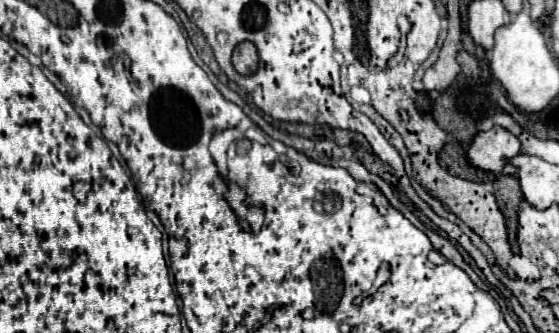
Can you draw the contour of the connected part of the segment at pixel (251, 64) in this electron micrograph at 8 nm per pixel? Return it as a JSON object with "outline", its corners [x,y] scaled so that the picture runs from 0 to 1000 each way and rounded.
{"outline":[[[431,126],[424,132],[424,144],[417,150],[417,198],[428,222],[449,222],[460,210],[463,192],[463,168],[460,168],[460,144],[453,126]]]}

